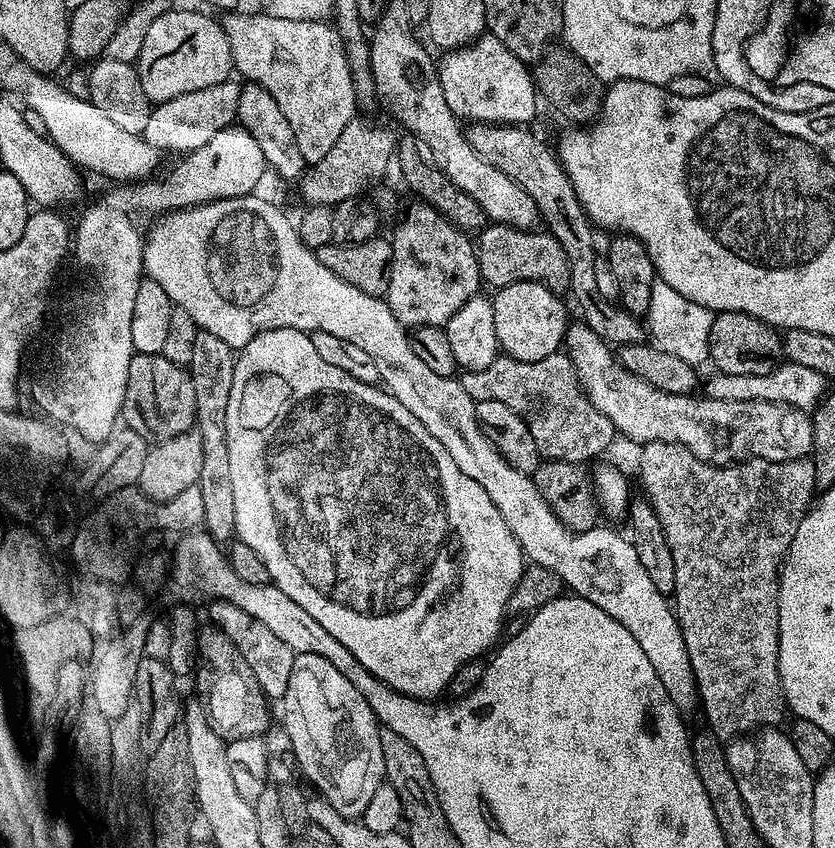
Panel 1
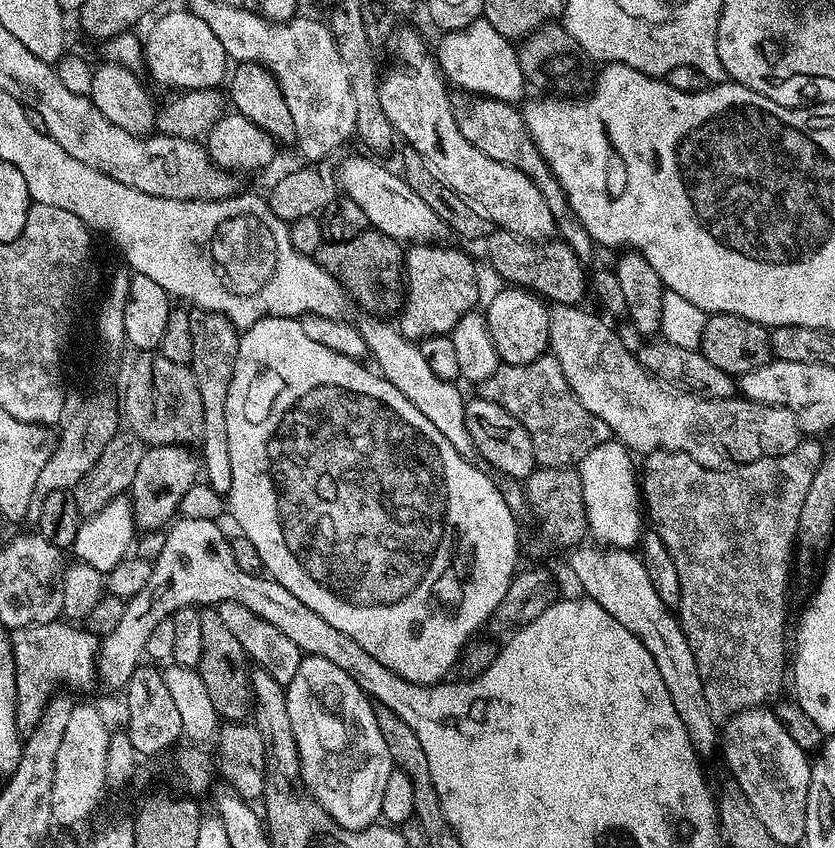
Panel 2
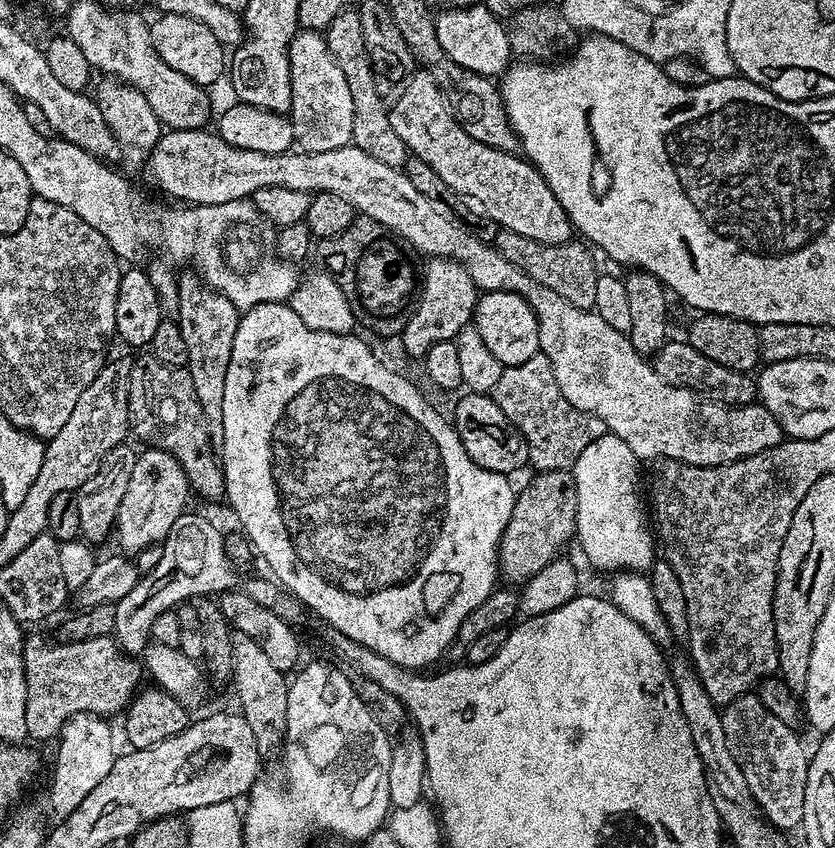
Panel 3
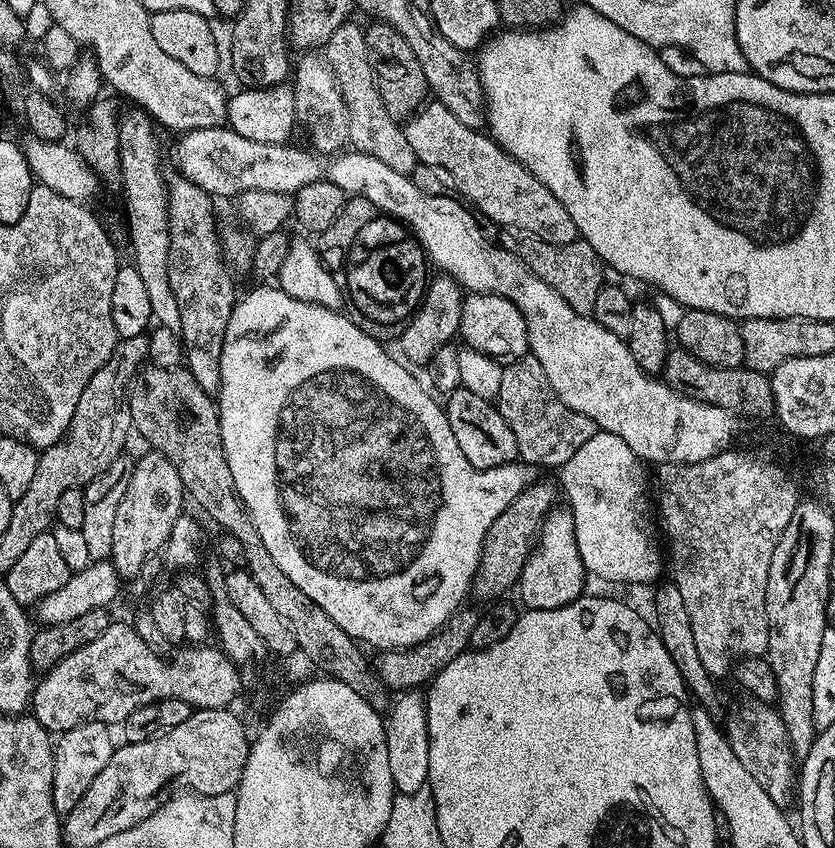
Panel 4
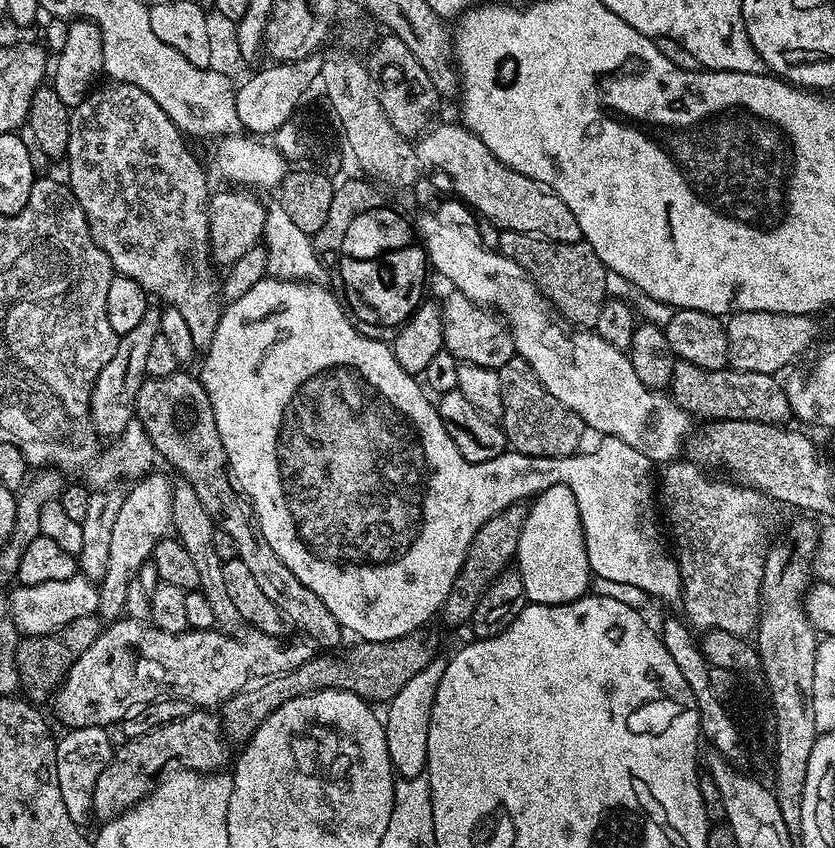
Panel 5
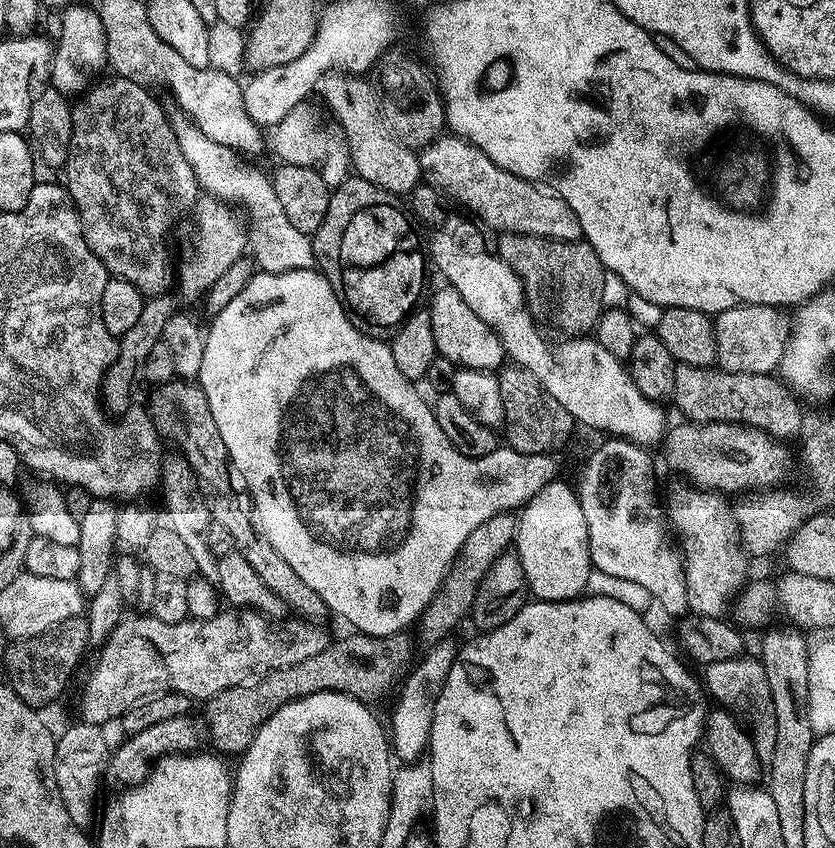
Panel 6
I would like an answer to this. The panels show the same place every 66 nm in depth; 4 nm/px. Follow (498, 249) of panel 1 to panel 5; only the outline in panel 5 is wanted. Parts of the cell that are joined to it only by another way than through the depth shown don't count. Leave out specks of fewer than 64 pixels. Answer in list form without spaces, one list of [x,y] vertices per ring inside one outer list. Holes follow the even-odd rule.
[[[501,231],[499,235],[499,251],[526,269],[528,277],[544,293],[545,300],[569,325],[580,330],[595,329],[598,314],[602,314],[602,306],[609,299],[606,290],[608,269],[589,244],[559,244],[557,240],[546,240],[527,232]]]

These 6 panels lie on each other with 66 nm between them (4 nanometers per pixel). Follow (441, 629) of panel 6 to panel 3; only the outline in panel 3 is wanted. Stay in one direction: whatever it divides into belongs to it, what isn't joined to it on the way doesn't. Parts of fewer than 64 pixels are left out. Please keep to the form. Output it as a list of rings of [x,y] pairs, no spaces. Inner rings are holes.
[[[559,468],[536,472],[533,477],[524,489],[521,487],[517,491],[510,522],[506,522],[506,530],[500,539],[498,572],[512,586],[525,585],[543,567],[556,560],[578,532],[576,479],[571,471]]]

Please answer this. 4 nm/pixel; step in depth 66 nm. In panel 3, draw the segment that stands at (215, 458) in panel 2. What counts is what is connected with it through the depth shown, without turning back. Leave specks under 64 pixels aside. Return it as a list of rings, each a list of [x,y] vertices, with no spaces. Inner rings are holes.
[[[189,272],[179,277],[179,310],[176,321],[182,330],[187,350],[187,370],[198,402],[208,420],[213,447],[221,447],[224,442],[222,430],[222,394],[225,393],[227,367],[233,354],[234,336],[237,333],[241,311],[224,295],[218,295],[204,284],[195,273]]]

